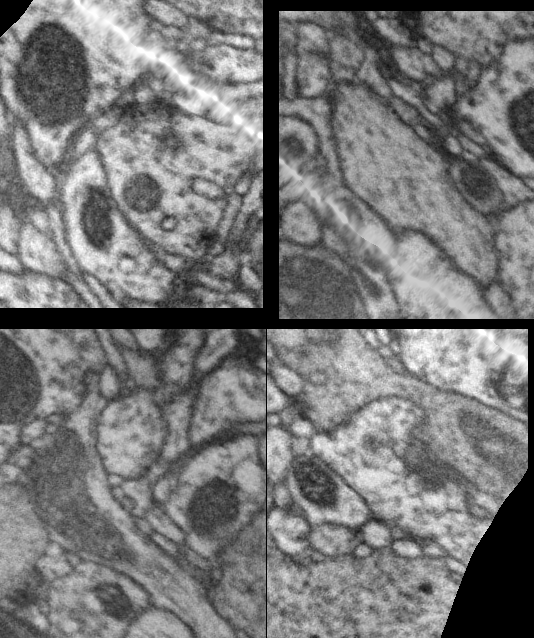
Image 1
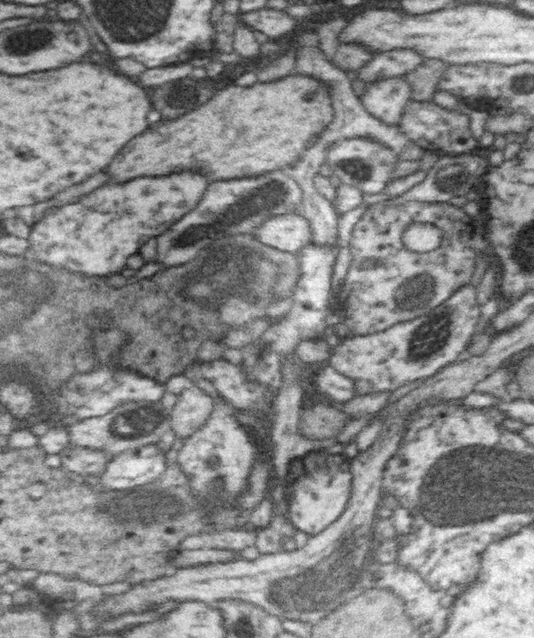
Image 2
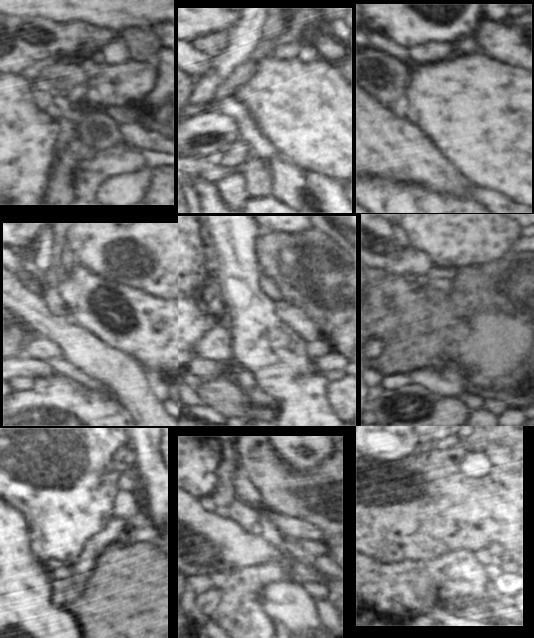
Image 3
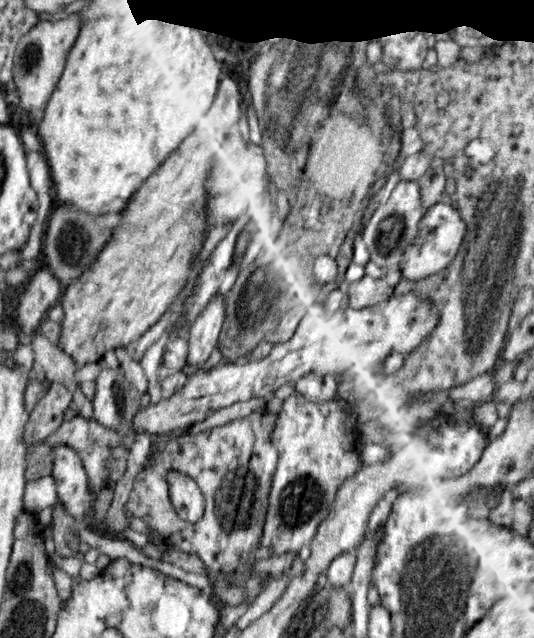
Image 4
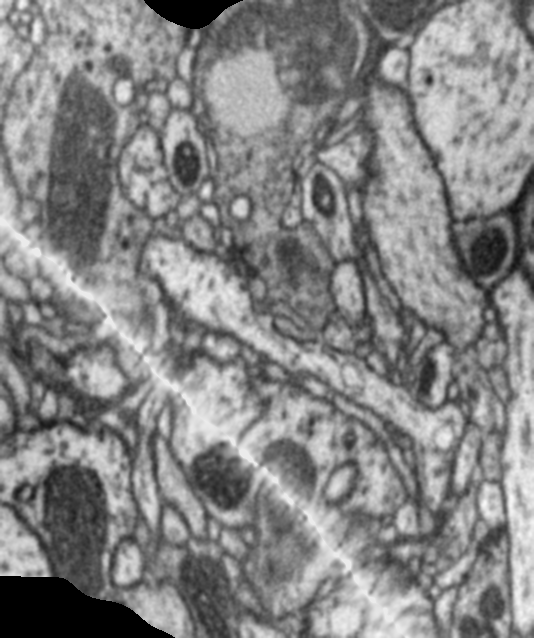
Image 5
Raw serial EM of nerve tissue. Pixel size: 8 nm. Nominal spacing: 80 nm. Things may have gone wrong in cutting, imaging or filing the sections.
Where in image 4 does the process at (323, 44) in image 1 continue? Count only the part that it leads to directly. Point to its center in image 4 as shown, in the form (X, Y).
(45, 420)

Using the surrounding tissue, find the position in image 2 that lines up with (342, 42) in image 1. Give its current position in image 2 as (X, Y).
(373, 43)

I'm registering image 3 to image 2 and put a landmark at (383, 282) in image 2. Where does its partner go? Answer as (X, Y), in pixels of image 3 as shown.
(165, 248)

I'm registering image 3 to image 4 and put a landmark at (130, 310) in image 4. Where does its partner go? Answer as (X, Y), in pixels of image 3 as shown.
(311, 133)

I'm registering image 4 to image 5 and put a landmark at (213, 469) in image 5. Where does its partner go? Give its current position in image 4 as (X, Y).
(313, 489)

